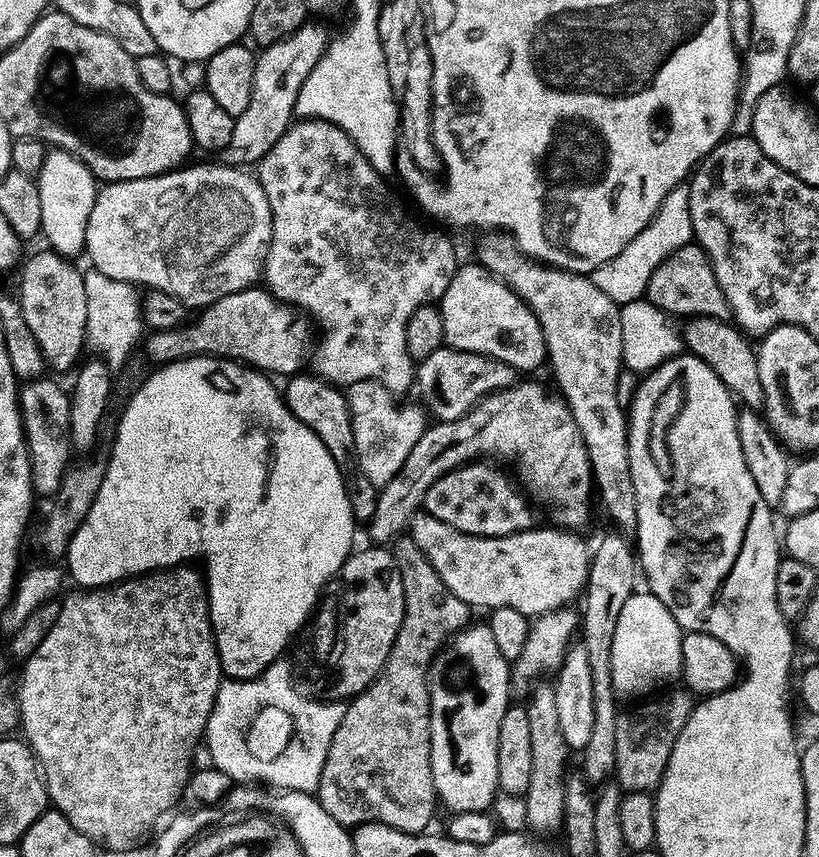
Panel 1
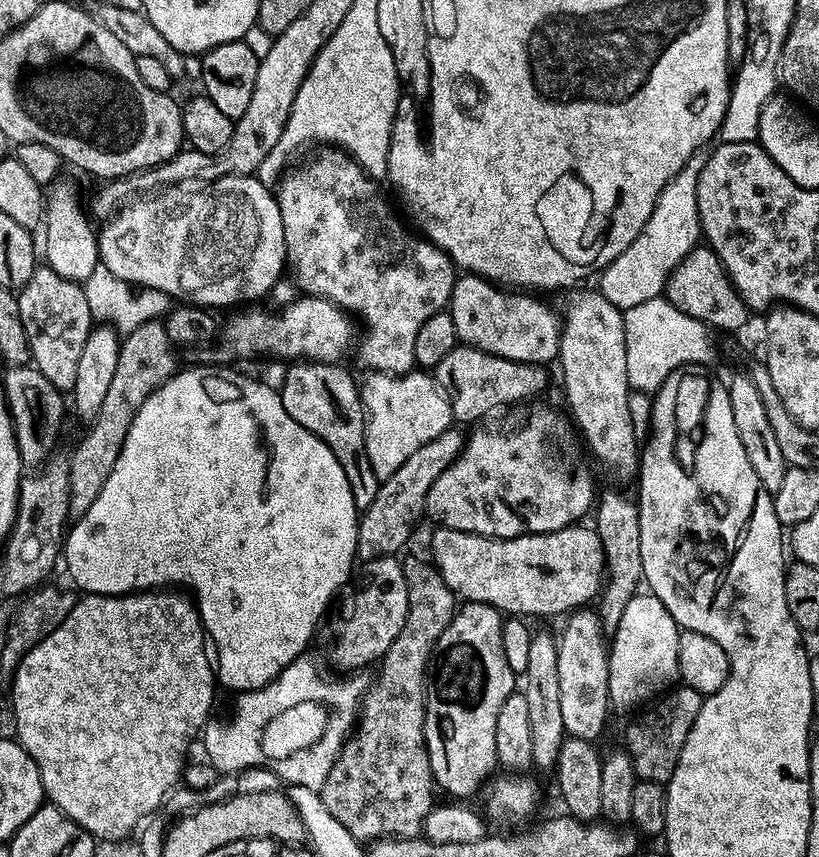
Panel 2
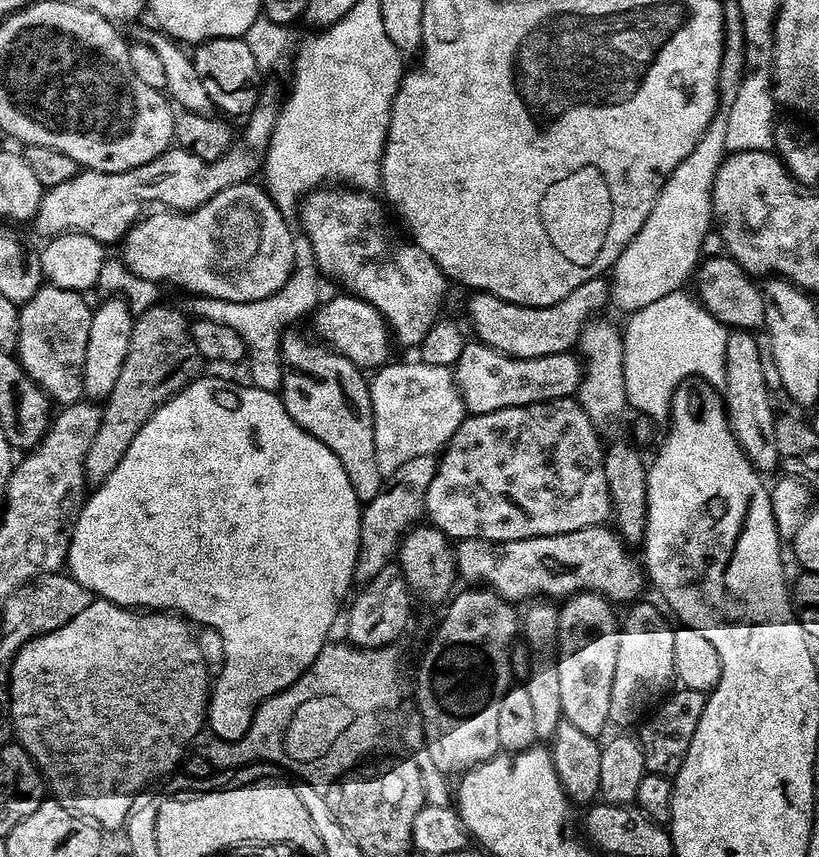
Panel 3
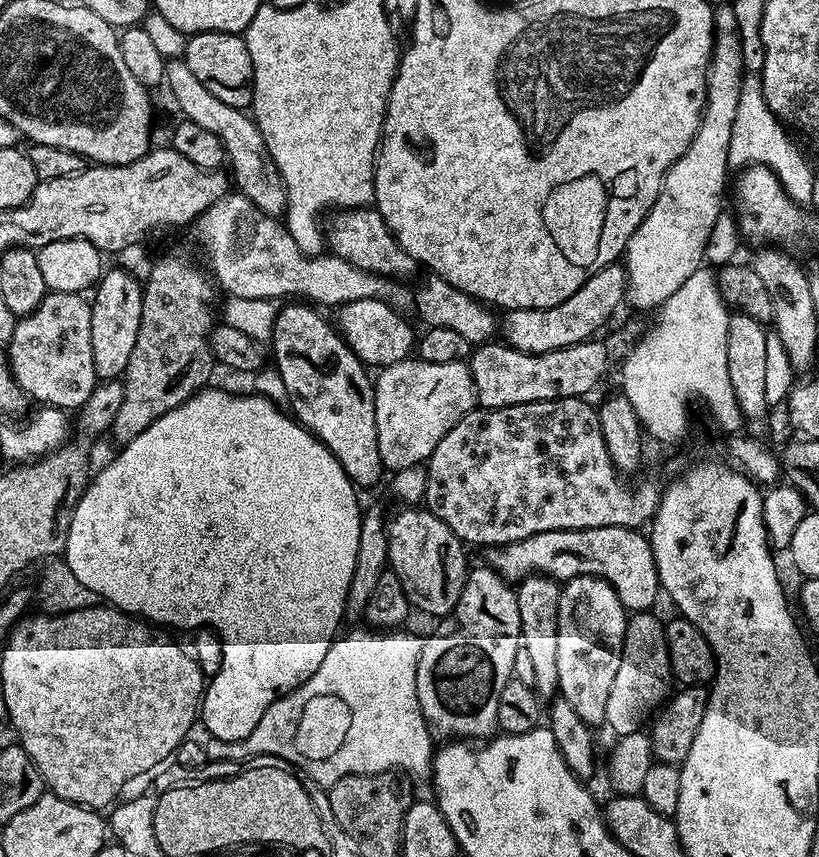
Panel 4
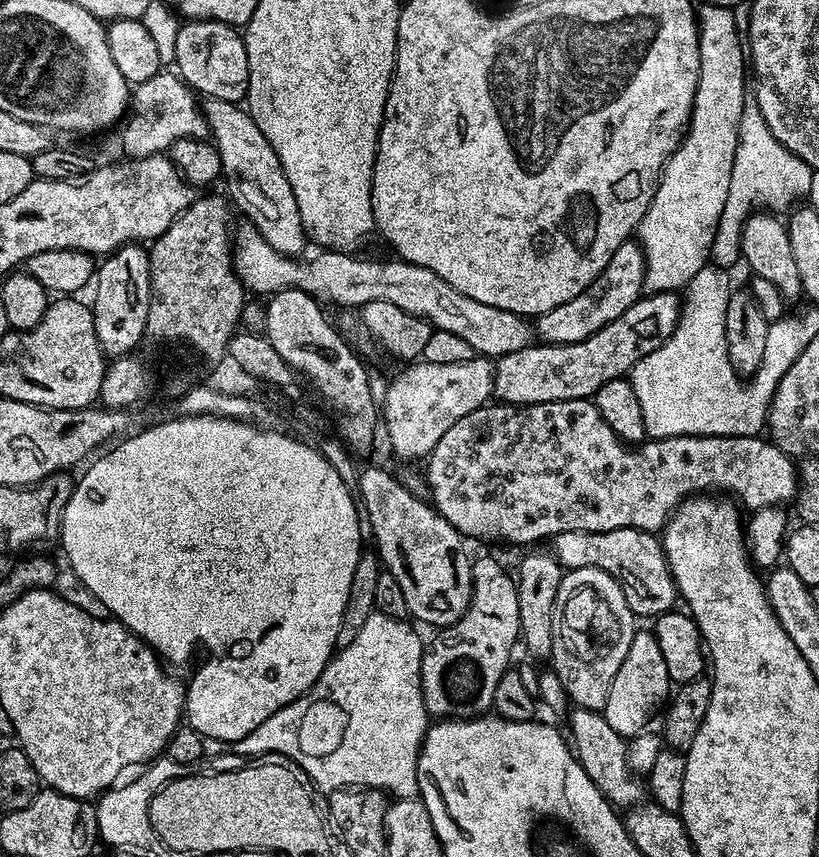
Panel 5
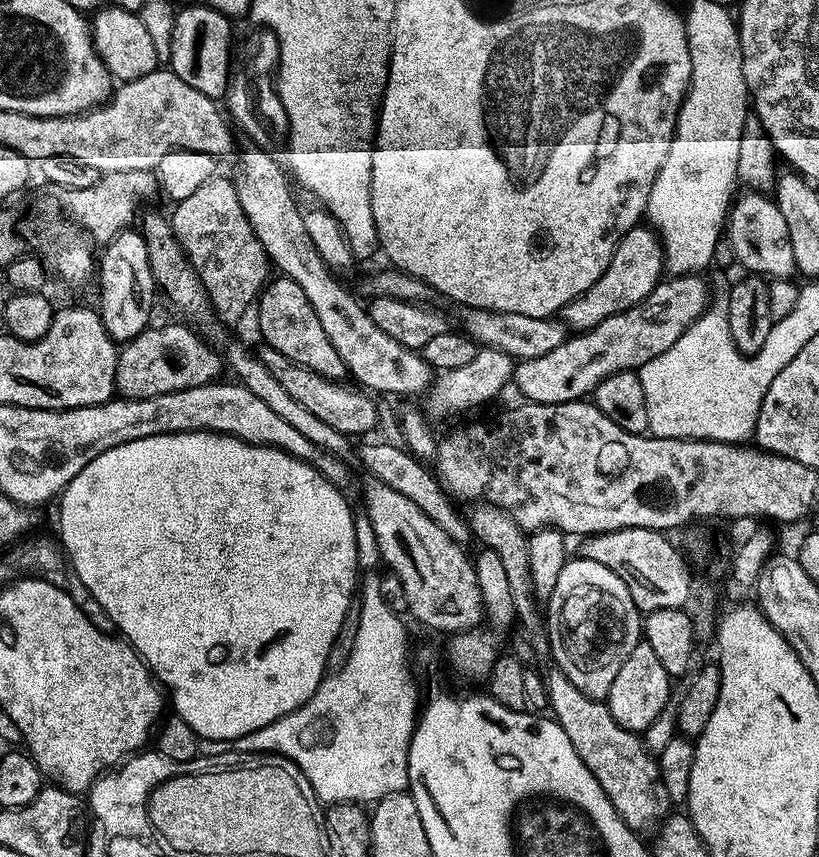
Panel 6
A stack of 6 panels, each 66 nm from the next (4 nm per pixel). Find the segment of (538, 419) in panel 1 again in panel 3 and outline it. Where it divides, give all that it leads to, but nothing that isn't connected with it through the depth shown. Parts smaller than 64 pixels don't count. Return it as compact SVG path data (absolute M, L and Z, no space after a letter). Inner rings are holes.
M435 455L410 458L410 462L398 466L398 470L385 479L384 489L363 505L360 513L360 545L352 575L357 585L370 583L379 571L386 570L386 566L397 559L402 537L425 515L426 490L430 490L430 482L434 482L437 463Z

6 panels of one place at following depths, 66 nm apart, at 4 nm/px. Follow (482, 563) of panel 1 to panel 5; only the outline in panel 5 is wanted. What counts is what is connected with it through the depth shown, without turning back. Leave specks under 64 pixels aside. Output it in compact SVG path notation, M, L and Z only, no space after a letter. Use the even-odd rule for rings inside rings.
M637 528L609 532L563 532L551 537L550 548L565 569L597 568L609 572L626 594L630 610L638 618L655 618L673 611L677 603L676 583L668 569L663 543L653 533Z

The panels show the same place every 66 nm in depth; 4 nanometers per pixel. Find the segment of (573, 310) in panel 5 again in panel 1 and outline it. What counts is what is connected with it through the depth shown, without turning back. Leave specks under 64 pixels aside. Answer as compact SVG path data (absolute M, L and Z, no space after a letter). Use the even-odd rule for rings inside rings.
M478 262L471 263L461 263L457 267L446 294L438 302L445 345L498 358L520 374L535 373L532 371L549 359L543 326L531 306L517 292L491 276Z

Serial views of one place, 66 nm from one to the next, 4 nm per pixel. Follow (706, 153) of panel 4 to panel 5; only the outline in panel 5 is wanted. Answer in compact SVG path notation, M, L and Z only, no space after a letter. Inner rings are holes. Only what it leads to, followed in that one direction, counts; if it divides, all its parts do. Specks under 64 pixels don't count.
M710 2L699 5L698 23L700 69L692 116L688 119L688 130L680 145L672 152L672 157L664 164L660 183L656 185L654 198L640 220L638 229L638 243L644 251L644 287L649 293L679 293L686 289L691 279L709 263L714 230L718 230L722 206L726 206L726 194L730 194L730 170L734 170L734 150L738 150L738 126L742 122L742 110L746 99L746 44L742 39L742 30L738 26L733 9L714 6Z

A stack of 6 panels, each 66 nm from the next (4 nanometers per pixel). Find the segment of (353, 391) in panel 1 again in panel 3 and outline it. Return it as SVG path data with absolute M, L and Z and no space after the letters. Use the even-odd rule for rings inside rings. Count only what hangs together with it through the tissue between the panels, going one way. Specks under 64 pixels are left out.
M389 362L371 373L368 389L374 414L374 455L385 478L410 458L439 453L466 415L452 368Z

